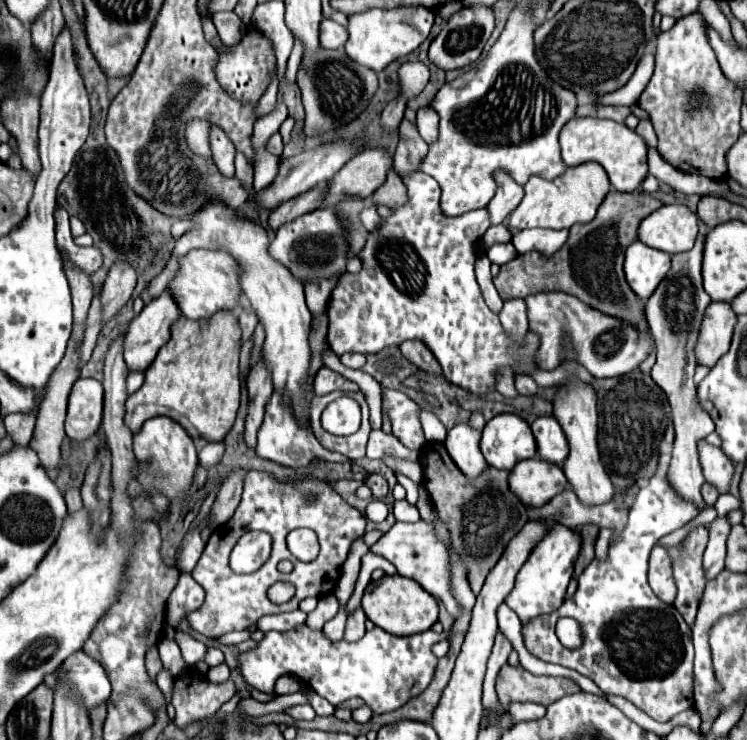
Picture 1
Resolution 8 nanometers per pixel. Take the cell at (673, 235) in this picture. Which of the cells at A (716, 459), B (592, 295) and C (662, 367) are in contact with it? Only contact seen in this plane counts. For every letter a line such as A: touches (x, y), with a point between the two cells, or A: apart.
A: apart
B: touches (644, 218)
C: touches (694, 242)

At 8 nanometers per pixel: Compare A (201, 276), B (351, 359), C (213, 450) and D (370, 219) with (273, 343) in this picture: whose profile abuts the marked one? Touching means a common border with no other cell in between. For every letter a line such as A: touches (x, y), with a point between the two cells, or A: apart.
A: touches (227, 254)
B: apart
C: apart
D: apart

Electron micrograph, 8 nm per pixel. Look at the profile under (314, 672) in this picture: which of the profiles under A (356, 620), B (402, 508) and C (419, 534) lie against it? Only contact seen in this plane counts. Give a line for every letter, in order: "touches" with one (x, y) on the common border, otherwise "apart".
A: touches (356, 640)
B: touches (418, 512)
C: touches (447, 565)

